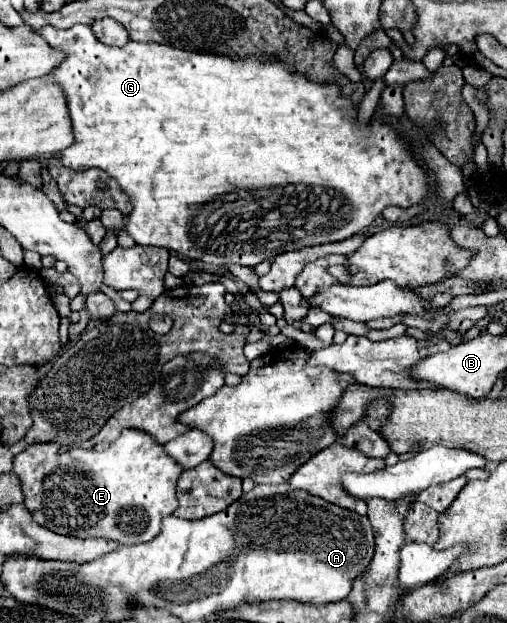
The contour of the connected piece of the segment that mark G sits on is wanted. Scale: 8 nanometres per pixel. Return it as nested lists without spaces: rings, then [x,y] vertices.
[[[44,25],[40,29],[36,27],[30,29],[38,33],[42,39],[46,39],[52,45],[52,49],[64,53],[62,63],[56,69],[52,69],[50,75],[66,95],[74,143],[64,151],[60,151],[56,157],[64,167],[72,167],[78,171],[98,167],[118,181],[120,189],[128,195],[132,203],[132,211],[126,215],[124,231],[138,245],[166,247],[178,251],[184,257],[200,259],[210,265],[238,263],[254,267],[264,259],[272,261],[272,257],[284,251],[296,251],[308,245],[324,245],[354,235],[362,235],[368,231],[372,221],[382,213],[386,205],[392,203],[406,209],[416,205],[426,193],[426,173],[418,167],[406,143],[398,139],[396,131],[390,125],[380,123],[376,119],[372,119],[368,125],[358,125],[354,113],[356,109],[352,109],[352,103],[344,101],[344,97],[340,97],[340,93],[336,93],[332,85],[312,85],[312,81],[304,81],[304,77],[288,73],[284,65],[276,65],[274,61],[256,61],[256,57],[230,59],[208,53],[188,53],[162,43],[128,41],[124,47],[110,47],[94,37],[90,25],[74,25],[70,29],[56,29],[52,25]]]

